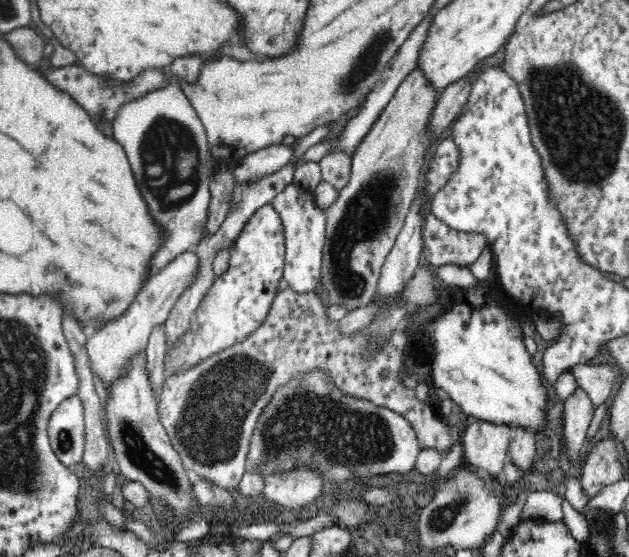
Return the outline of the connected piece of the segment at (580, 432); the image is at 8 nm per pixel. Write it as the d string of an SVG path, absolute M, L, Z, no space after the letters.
M580 387L564 402L564 436L571 461L577 462L596 406Z

